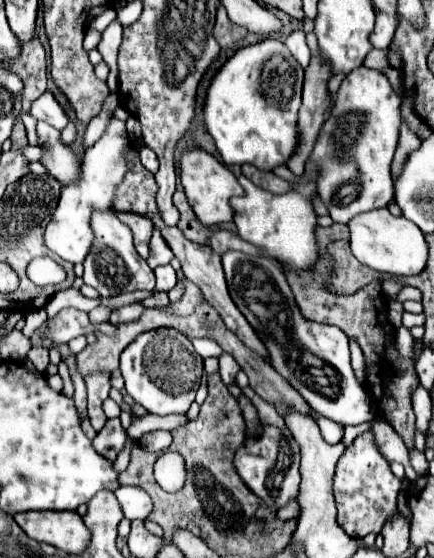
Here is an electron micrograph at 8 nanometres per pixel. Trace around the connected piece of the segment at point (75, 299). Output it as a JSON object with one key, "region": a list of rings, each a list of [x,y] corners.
{"region":[[[69,287],[69,289],[65,289],[65,291],[55,293],[55,295],[49,299],[49,303],[45,305],[45,309],[47,309],[47,315],[53,317],[61,307],[77,307],[77,309],[89,313],[89,311],[95,309],[99,303],[101,303],[101,299],[87,299],[85,295],[81,295],[79,289],[71,289],[71,287]]]}

